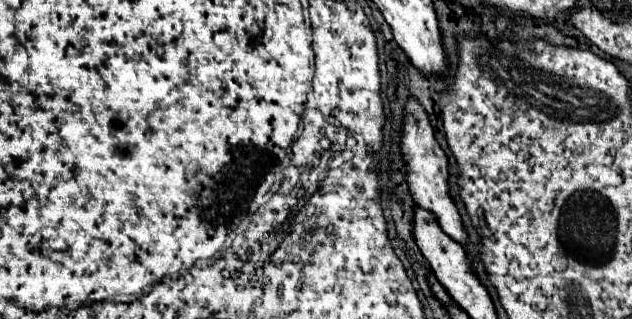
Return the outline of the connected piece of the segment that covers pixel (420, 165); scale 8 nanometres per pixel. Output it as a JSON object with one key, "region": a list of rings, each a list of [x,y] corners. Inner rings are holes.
{"region":[[[413,99],[405,105],[401,153],[403,153],[403,157],[405,157],[405,161],[409,165],[407,181],[409,181],[415,203],[435,215],[435,219],[439,221],[439,227],[443,229],[443,233],[447,233],[459,245],[465,245],[469,241],[469,235],[467,235],[467,231],[463,227],[459,209],[457,209],[453,197],[449,195],[449,159],[447,159],[445,151],[441,149],[441,145],[435,141],[433,127],[431,127],[431,123],[427,119],[425,109]]]}

